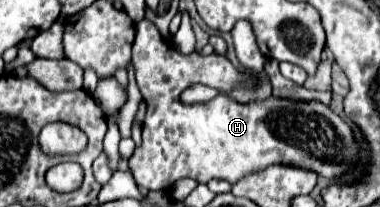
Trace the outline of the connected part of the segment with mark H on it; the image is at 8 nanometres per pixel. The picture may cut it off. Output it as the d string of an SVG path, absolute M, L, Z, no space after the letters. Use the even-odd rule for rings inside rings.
M147 19L137 25L133 65L137 85L147 103L147 113L141 127L141 145L135 147L129 169L137 187L145 191L167 191L183 177L197 179L199 183L207 183L215 177L235 183L251 171L261 171L277 163L311 169L329 181L337 181L359 151L351 125L319 101L297 103L277 97L249 105L233 101L227 93L245 81L245 75L241 75L227 57L181 55L173 45L161 39L157 27ZM197 83L215 87L221 93L205 103L185 105L181 93Z

